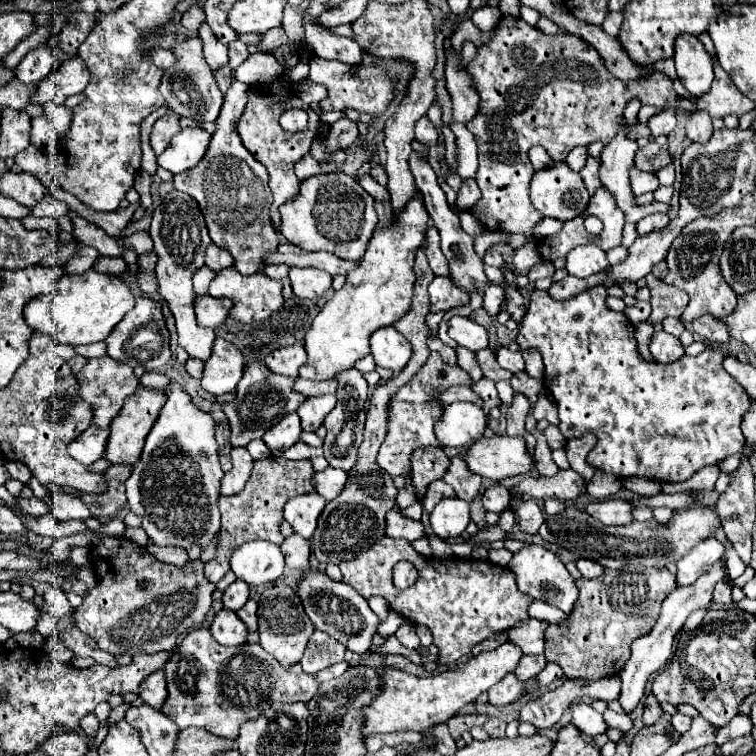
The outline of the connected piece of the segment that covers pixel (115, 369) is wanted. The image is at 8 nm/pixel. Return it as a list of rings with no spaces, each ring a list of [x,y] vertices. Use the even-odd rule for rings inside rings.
[[[111,357],[89,359],[87,365],[75,377],[79,383],[79,395],[91,405],[93,423],[97,427],[109,427],[113,417],[117,417],[117,413],[121,411],[125,399],[139,387],[139,379],[135,377],[133,369],[129,365],[121,365],[121,361],[113,361]]]

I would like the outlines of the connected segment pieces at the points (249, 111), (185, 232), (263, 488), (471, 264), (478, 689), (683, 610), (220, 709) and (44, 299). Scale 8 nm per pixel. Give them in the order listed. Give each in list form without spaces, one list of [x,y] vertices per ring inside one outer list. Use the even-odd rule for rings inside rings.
[[[253,85],[247,93],[247,107],[245,107],[245,113],[241,115],[239,123],[237,123],[237,131],[239,131],[239,137],[243,141],[243,145],[249,149],[249,153],[267,167],[269,171],[269,189],[273,191],[273,205],[271,205],[271,219],[273,219],[273,225],[275,229],[279,229],[279,205],[283,205],[285,201],[289,201],[291,197],[297,195],[299,191],[299,179],[297,175],[293,173],[293,165],[305,157],[305,153],[311,149],[311,143],[313,143],[313,137],[317,133],[313,133],[313,127],[309,127],[307,131],[303,133],[289,133],[289,131],[283,131],[281,125],[279,125],[279,117],[285,109],[289,107],[295,107],[299,103],[303,103],[297,95],[291,93],[289,99],[279,99],[277,95],[273,95],[269,89],[269,85]]]
[[[171,191],[165,195],[163,203],[153,211],[153,223],[151,223],[151,239],[155,243],[159,261],[157,261],[157,281],[159,281],[159,293],[167,301],[173,317],[175,327],[179,335],[179,345],[195,359],[207,361],[211,355],[215,333],[213,329],[205,329],[197,325],[195,319],[195,293],[191,285],[193,273],[205,265],[205,249],[211,245],[211,237],[205,227],[205,219],[199,211],[199,205],[195,199],[181,191]]]
[[[265,457],[255,461],[251,469],[251,477],[245,483],[243,491],[237,495],[221,495],[219,497],[219,509],[221,509],[221,531],[219,531],[219,543],[215,557],[205,563],[205,577],[211,583],[217,583],[227,571],[229,571],[229,559],[237,547],[241,547],[247,541],[253,539],[265,539],[271,543],[281,545],[285,539],[279,531],[283,523],[283,505],[297,495],[303,493],[313,493],[313,467],[309,459],[292,461],[285,457]]]
[[[417,151],[411,153],[411,171],[413,171],[413,177],[415,177],[415,183],[417,183],[417,189],[419,193],[423,195],[423,201],[425,201],[425,209],[429,209],[429,217],[433,217],[433,223],[435,227],[439,229],[441,233],[441,251],[443,255],[447,257],[447,263],[449,263],[449,275],[451,275],[451,281],[467,291],[467,293],[483,293],[483,309],[487,311],[487,315],[497,315],[499,313],[499,307],[503,303],[503,297],[505,297],[505,289],[499,287],[499,285],[491,285],[485,271],[483,271],[483,259],[475,253],[473,249],[473,237],[467,235],[461,225],[459,225],[459,217],[449,209],[447,205],[447,199],[445,199],[445,193],[441,191],[439,183],[437,183],[437,177],[431,169],[431,165],[427,161],[423,161],[419,157]]]
[[[511,641],[499,645],[495,651],[479,653],[469,657],[465,663],[443,671],[441,675],[415,677],[405,671],[389,667],[383,675],[383,693],[365,709],[365,727],[363,735],[375,733],[395,733],[395,731],[427,731],[433,725],[445,723],[461,707],[473,703],[481,693],[489,691],[499,683],[507,673],[513,673],[523,657],[521,649]]]
[[[723,559],[717,561],[717,565],[713,565],[705,575],[701,575],[693,585],[687,585],[687,587],[675,587],[667,599],[663,601],[663,609],[661,609],[661,615],[657,619],[657,625],[653,627],[653,631],[645,637],[639,637],[633,645],[631,645],[631,657],[629,661],[625,663],[623,671],[619,673],[621,677],[621,697],[619,697],[619,703],[623,705],[625,711],[633,711],[637,707],[637,703],[641,701],[643,693],[645,693],[645,685],[647,685],[647,679],[663,669],[667,665],[667,659],[671,657],[673,653],[673,639],[675,635],[683,629],[687,617],[691,615],[691,611],[695,611],[697,607],[703,607],[703,605],[709,605],[711,599],[713,599],[713,587],[727,579],[727,569],[723,565]]]
[[[197,629],[191,631],[183,643],[175,649],[171,661],[165,665],[165,675],[167,675],[167,691],[169,691],[169,699],[163,705],[163,713],[175,721],[179,725],[179,729],[187,729],[187,727],[201,727],[213,735],[219,737],[227,737],[227,739],[235,739],[239,733],[239,727],[253,717],[261,715],[261,707],[269,701],[279,701],[279,703],[307,703],[315,693],[319,683],[315,681],[313,675],[305,673],[301,669],[301,665],[291,665],[289,669],[281,667],[281,663],[277,663],[277,659],[269,653],[265,653],[265,649],[259,643],[247,643],[241,647],[223,647],[217,641],[213,641],[213,635],[207,629]],[[247,655],[255,657],[255,669],[247,669]]]
[[[89,269],[83,275],[63,275],[53,293],[33,298],[24,309],[24,318],[35,331],[51,335],[59,343],[87,345],[103,341],[121,317],[135,307],[129,285],[117,275],[97,273]]]

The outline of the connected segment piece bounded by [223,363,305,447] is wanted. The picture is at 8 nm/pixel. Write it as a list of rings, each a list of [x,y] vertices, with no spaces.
[[[251,363],[245,367],[243,379],[237,385],[237,399],[229,405],[223,405],[223,411],[231,421],[233,447],[247,447],[249,441],[261,439],[263,433],[279,421],[279,417],[297,411],[297,407],[305,401],[305,395],[295,393],[291,381],[291,377],[281,377],[269,371],[265,363]]]

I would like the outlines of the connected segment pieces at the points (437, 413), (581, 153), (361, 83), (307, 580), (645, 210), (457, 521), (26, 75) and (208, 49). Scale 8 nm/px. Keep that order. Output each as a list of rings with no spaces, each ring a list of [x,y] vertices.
[[[431,353],[427,363],[413,375],[413,379],[403,385],[389,403],[389,425],[387,437],[379,449],[377,465],[385,469],[391,477],[407,477],[411,473],[411,453],[419,447],[443,447],[435,437],[435,423],[441,419],[443,405],[437,401],[439,393],[455,385],[473,385],[473,379],[459,367],[449,367],[443,363],[439,353]]]
[[[575,147],[569,155],[567,155],[567,163],[573,171],[581,171],[583,165],[585,165],[585,159],[587,159],[587,147]]]
[[[313,57],[309,63],[309,79],[323,83],[329,89],[329,97],[321,101],[323,111],[343,111],[343,109],[355,109],[357,113],[369,113],[369,115],[381,115],[389,103],[393,101],[393,93],[397,83],[387,75],[385,69],[379,65],[347,65],[341,61],[327,61],[321,57]]]
[[[309,569],[307,575],[301,579],[297,593],[315,629],[329,633],[333,639],[341,641],[353,653],[365,653],[369,649],[371,639],[379,627],[379,617],[371,611],[367,599],[361,597],[353,587],[341,581],[333,581],[317,569]]]
[[[621,129],[621,133],[617,137],[613,137],[613,141],[609,145],[605,145],[605,149],[601,151],[603,163],[599,169],[603,187],[607,187],[615,195],[619,209],[625,211],[625,219],[631,223],[637,223],[645,215],[668,213],[670,210],[669,204],[656,200],[643,207],[635,205],[635,197],[629,187],[629,169],[633,167],[635,151],[637,151],[637,141],[631,139],[625,133],[625,129]]]
[[[459,497],[439,501],[431,513],[431,527],[441,539],[459,537],[467,529],[469,521],[469,503]]]
[[[39,45],[23,57],[15,69],[15,75],[23,83],[41,83],[53,71],[53,65],[57,65],[55,53],[49,47]]]
[[[201,23],[199,39],[203,41],[203,57],[213,71],[217,71],[221,65],[229,63],[227,45],[221,45],[221,41],[217,41],[217,37],[213,37],[213,31],[209,29],[209,25]]]

